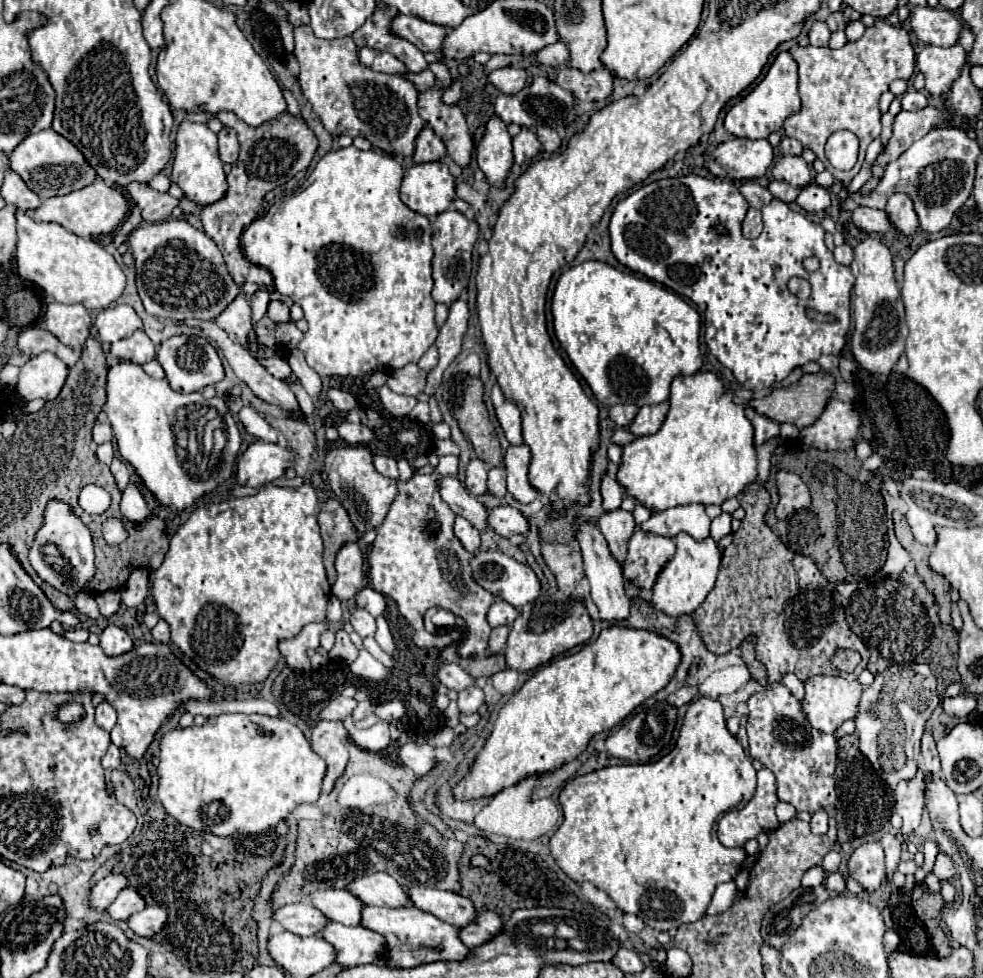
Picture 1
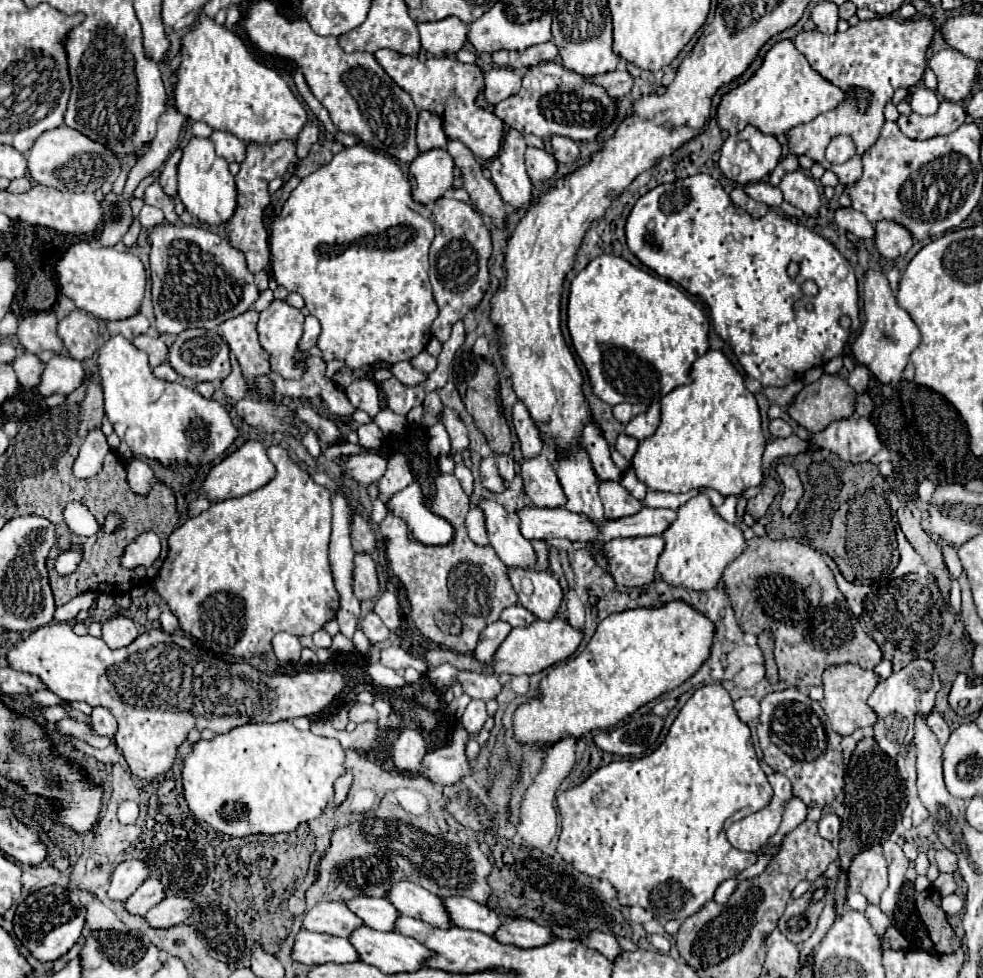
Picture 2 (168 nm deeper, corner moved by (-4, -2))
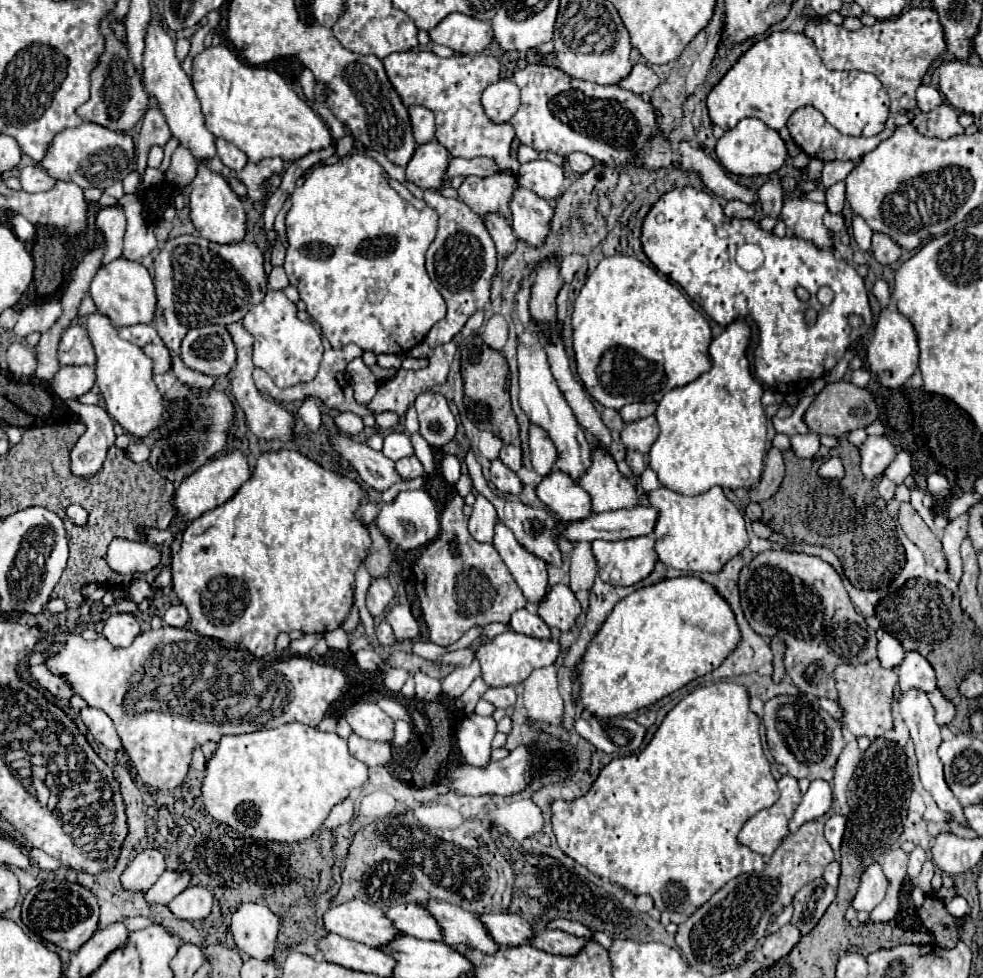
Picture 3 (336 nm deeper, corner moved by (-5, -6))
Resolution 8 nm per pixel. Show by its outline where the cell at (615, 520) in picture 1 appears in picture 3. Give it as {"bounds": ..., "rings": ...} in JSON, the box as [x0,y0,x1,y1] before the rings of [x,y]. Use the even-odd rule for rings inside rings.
{"bounds":[579,449,637,513],"rings":[[[593,449],[593,463],[587,475],[579,479],[579,485],[591,495],[595,513],[633,509],[637,505],[635,485],[617,471],[613,457],[601,449]]]}

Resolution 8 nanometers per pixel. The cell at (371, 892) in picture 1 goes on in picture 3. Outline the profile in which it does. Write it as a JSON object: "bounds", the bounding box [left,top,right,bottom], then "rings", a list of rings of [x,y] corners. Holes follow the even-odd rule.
{"bounds":[419,899,499,953],"rings":[[[429,899],[419,905],[425,907],[431,913],[431,917],[439,923],[443,931],[443,939],[441,939],[443,943],[449,943],[453,947],[469,945],[481,949],[483,953],[495,953],[499,949],[499,945],[483,931],[483,923],[479,923],[475,913],[463,911],[461,907],[435,899]]]}

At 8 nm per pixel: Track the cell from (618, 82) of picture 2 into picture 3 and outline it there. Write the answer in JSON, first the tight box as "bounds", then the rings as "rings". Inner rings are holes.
{"bounds":[617,65,659,95],"rings":[[[633,65],[631,73],[625,79],[621,79],[617,85],[635,95],[643,95],[653,91],[659,85],[659,79],[647,65]]]}

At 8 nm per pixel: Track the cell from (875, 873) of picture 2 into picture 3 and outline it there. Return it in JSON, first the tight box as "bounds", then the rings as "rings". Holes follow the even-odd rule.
{"bounds":[853,863,887,911],"rings":[[[871,863],[863,875],[861,875],[861,883],[857,889],[857,895],[853,899],[853,907],[857,911],[873,911],[873,907],[877,907],[887,891],[887,877],[881,871],[879,863]]]}

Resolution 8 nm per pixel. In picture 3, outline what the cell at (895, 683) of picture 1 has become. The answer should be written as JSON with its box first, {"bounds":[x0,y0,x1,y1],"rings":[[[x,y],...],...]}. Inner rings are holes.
{"bounds":[893,651,935,701],"rings":[[[915,651],[905,655],[903,663],[897,669],[897,675],[899,675],[899,685],[893,691],[895,701],[901,701],[901,697],[909,689],[921,689],[925,693],[935,691],[935,671],[929,665],[929,661]]]}

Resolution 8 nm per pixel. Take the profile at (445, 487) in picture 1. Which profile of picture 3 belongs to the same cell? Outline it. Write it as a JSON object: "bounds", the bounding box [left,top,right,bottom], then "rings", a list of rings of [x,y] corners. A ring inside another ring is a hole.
{"bounds":[493,521,547,603],"rings":[[[497,521],[493,545],[527,601],[539,603],[539,599],[543,599],[543,591],[547,591],[545,561],[529,553],[503,521]]]}

